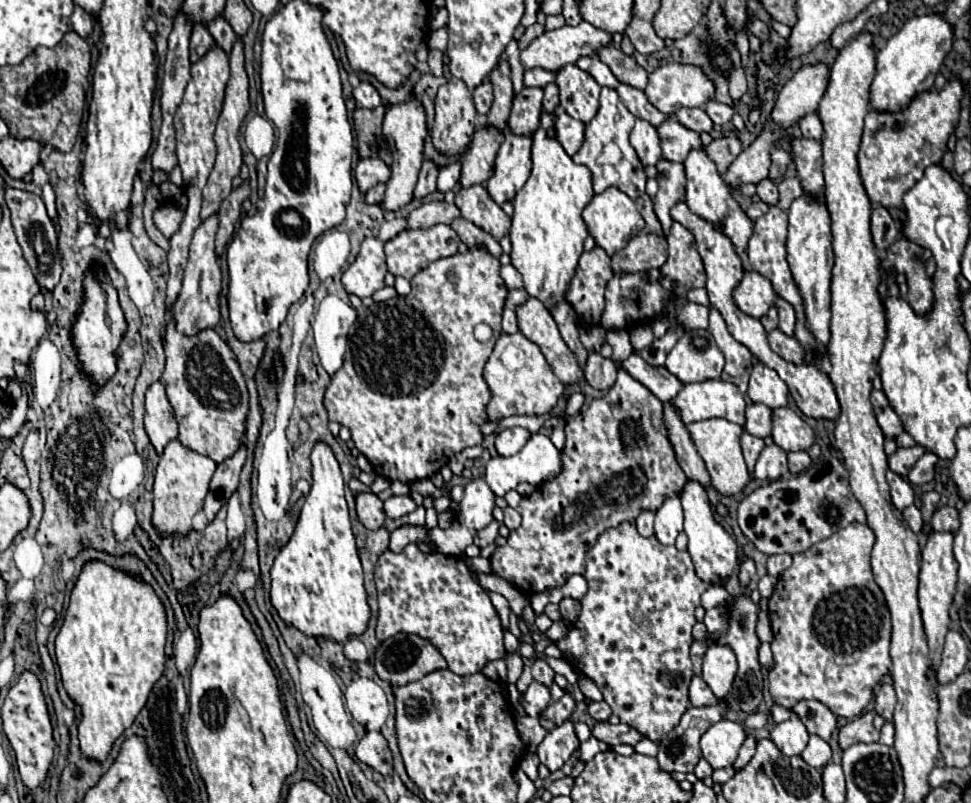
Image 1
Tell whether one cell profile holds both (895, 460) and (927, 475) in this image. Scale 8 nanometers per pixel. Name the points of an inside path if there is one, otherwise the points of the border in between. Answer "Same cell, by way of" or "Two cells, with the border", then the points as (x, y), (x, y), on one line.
Two cells, with the border (908, 480), (910, 469), (912, 469), (912, 467), (916, 464), (916, 461), (920, 457), (922, 457), (924, 453), (927, 452)

